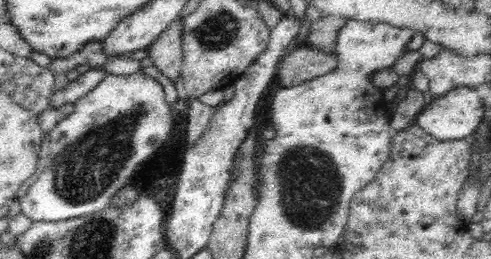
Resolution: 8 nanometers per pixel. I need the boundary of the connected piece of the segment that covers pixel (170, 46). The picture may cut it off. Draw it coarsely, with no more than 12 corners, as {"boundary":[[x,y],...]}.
{"boundary":[[176,17],[148,45],[168,79],[181,75],[183,20]]}

